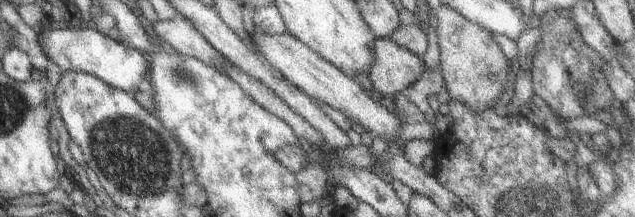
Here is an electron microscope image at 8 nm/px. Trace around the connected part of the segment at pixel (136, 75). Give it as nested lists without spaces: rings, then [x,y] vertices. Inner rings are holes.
[[[87,27],[39,30],[39,41],[49,60],[59,66],[61,72],[81,71],[95,75],[109,86],[132,94],[139,88],[143,77],[148,78],[147,56],[131,48],[123,41],[114,41],[103,31]]]

